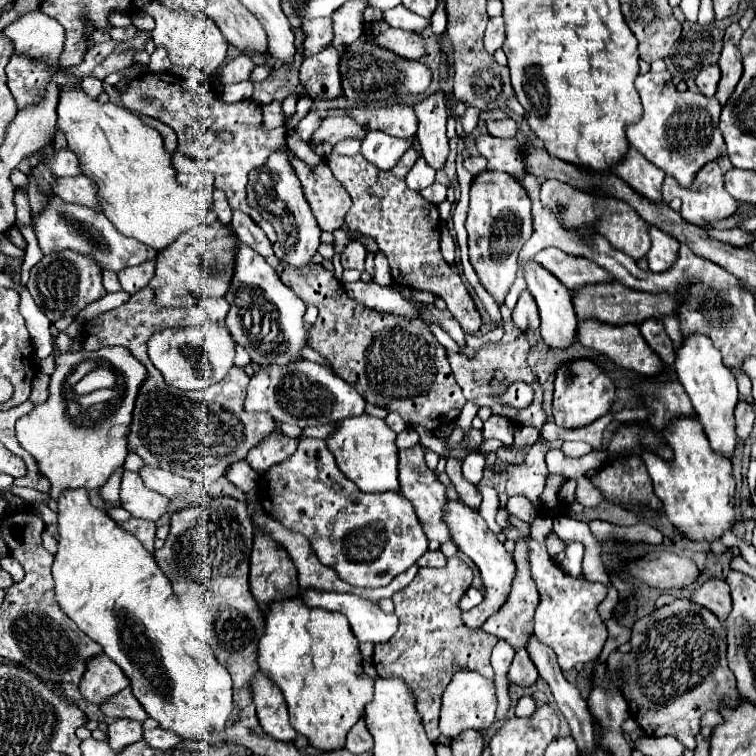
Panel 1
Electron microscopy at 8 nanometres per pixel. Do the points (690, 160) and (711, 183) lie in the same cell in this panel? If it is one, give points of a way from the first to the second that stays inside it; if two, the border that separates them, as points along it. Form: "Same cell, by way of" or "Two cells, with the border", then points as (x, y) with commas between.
Two cells, with the border (666, 175), (671, 175), (684, 187), (691, 187), (696, 173), (706, 163), (717, 161)

